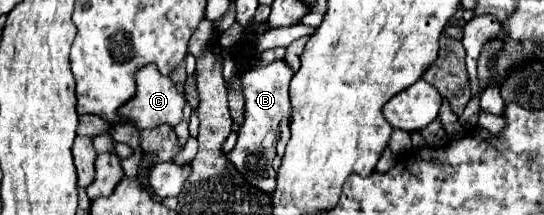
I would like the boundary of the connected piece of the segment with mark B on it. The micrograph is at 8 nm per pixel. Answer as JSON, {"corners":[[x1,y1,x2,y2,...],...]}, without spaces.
{"corners":[[271,62,269,66,255,68,243,72,243,94,245,94,245,122,239,130,237,146,225,156,239,172,259,188,261,192,273,192,275,188,275,170,271,168,271,160,275,154,275,144,279,140,279,122,291,116,289,102,289,82,293,78,293,70,283,62]]}

